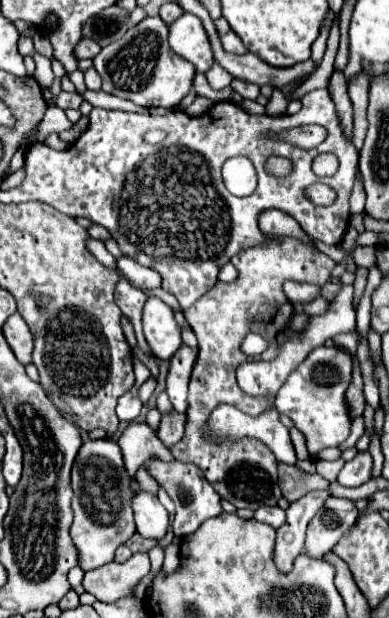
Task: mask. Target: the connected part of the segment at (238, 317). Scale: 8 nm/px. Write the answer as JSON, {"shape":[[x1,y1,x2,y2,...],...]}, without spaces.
{"shape":[[265,237,265,245,253,245,251,249,239,251,237,255,231,257,231,263,237,267,239,277,233,283,223,283,217,281,215,287,211,287,211,291,207,291,195,305,191,305,185,311,185,319,189,321,193,333,197,335,199,341,199,355,197,355,197,363,193,367,191,373,191,383,189,383,189,409,187,409,187,425,185,425,185,435,183,439,177,443,175,449,171,449,171,453,175,455,177,461,181,463,193,463,197,465,205,479,211,483,211,487,229,503,233,503,235,507,245,507,245,509,259,509,261,505,277,505,277,501,281,499,281,491,277,485,277,459,275,455,269,451,269,447,263,447,263,441,253,439,253,441,221,441,221,443,207,443,205,441,205,433,207,433,207,417,211,415,211,411,219,405,219,403,229,403,233,407,237,407,239,411,247,413,247,415,261,415,269,403,265,399,255,399,243,391,239,391,237,379,235,379,235,369,243,363,249,361,249,357,245,353,241,353,239,343,243,341,243,337,249,331,257,331,263,337,271,339,273,345,255,357,255,361,271,361,277,355,277,331,287,325,287,321,293,315,293,307,287,301,281,285,285,281,297,281,297,283,313,283,313,285,325,285,331,277,331,271,335,269,335,261,327,255,323,255,321,251,317,251,311,245,305,245,299,239,275,239,275,237]]}

